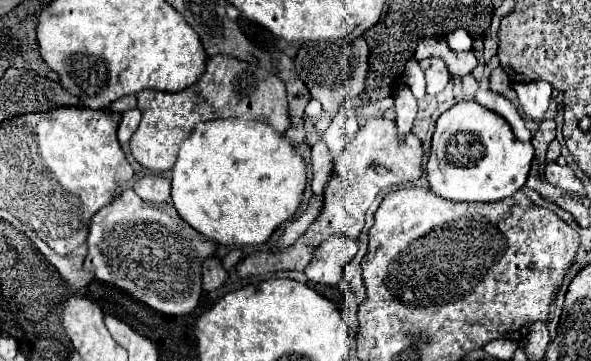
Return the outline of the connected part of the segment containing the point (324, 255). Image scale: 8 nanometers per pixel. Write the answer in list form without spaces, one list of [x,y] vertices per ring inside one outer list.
[[[331,236],[315,252],[305,268],[309,282],[337,286],[343,274],[343,266],[357,254],[357,242],[343,236]]]

